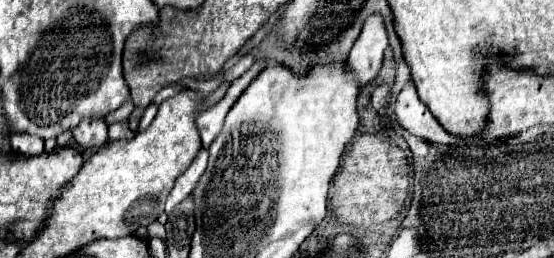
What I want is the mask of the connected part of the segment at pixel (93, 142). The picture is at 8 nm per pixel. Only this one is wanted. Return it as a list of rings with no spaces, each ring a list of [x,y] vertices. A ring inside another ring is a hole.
[[[103,118],[99,120],[83,120],[75,130],[73,138],[81,148],[101,148],[107,142],[107,126]]]

